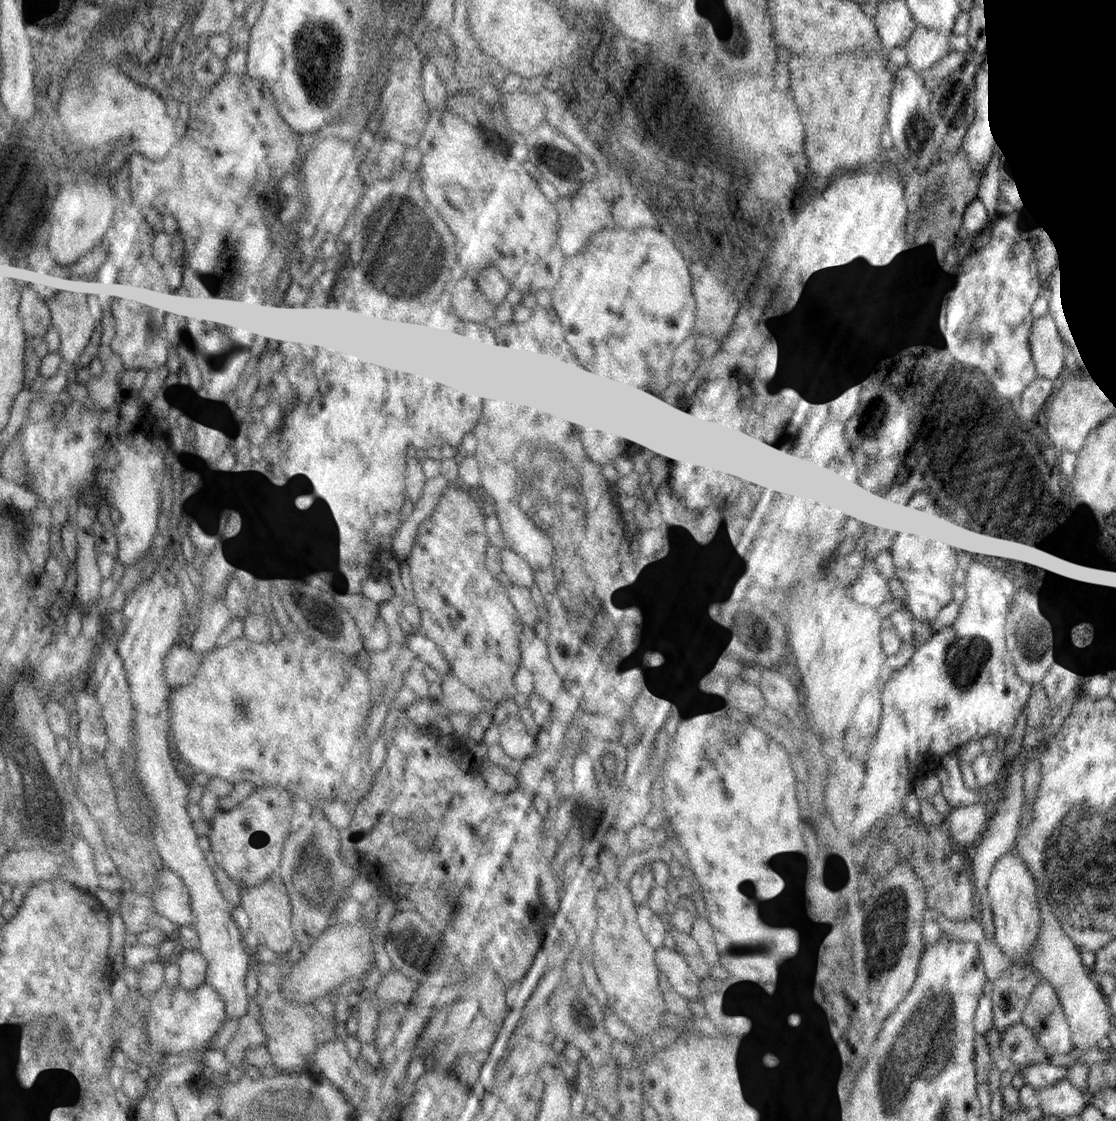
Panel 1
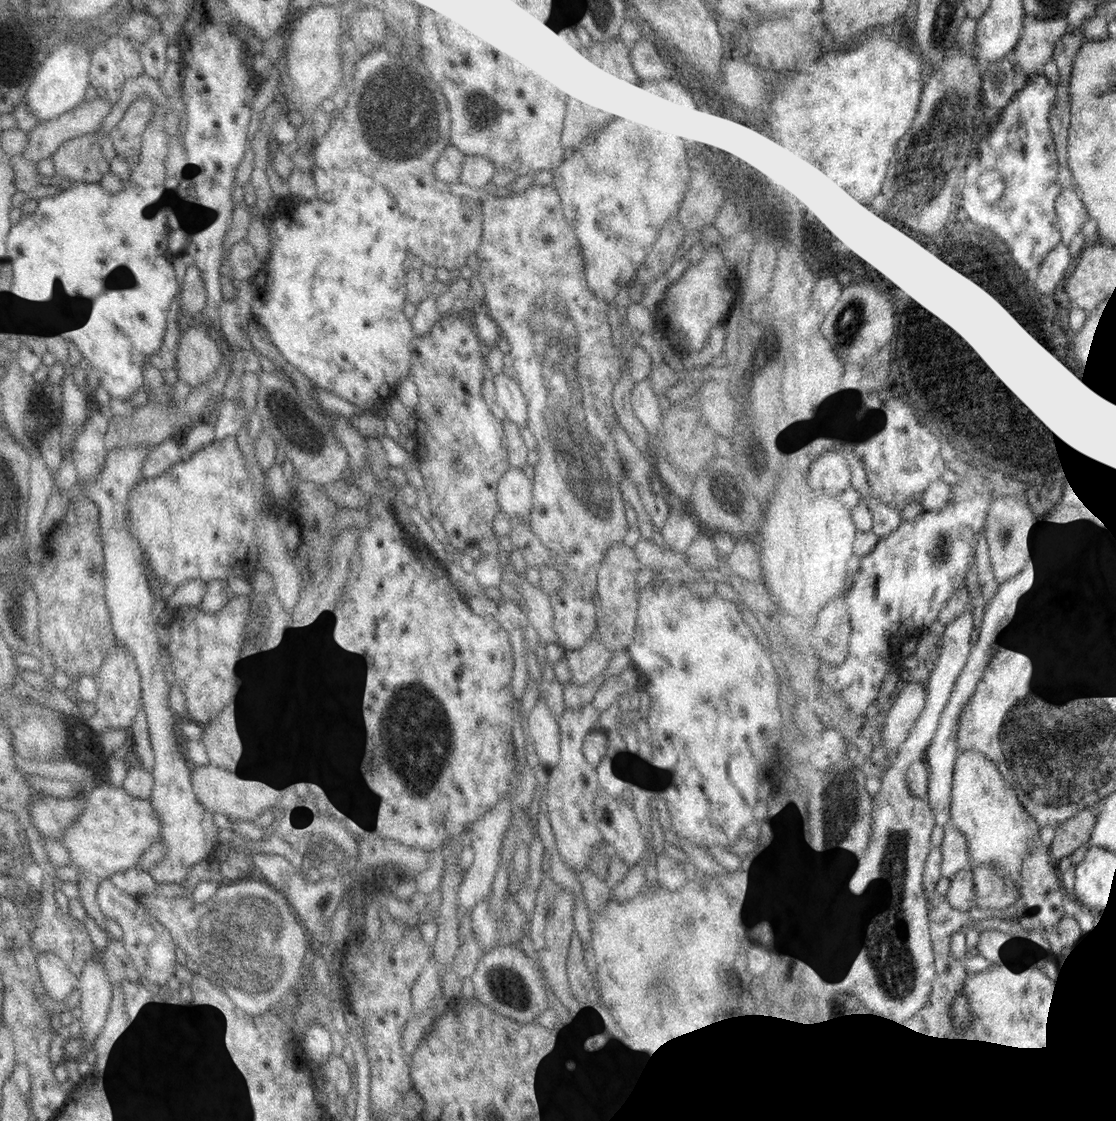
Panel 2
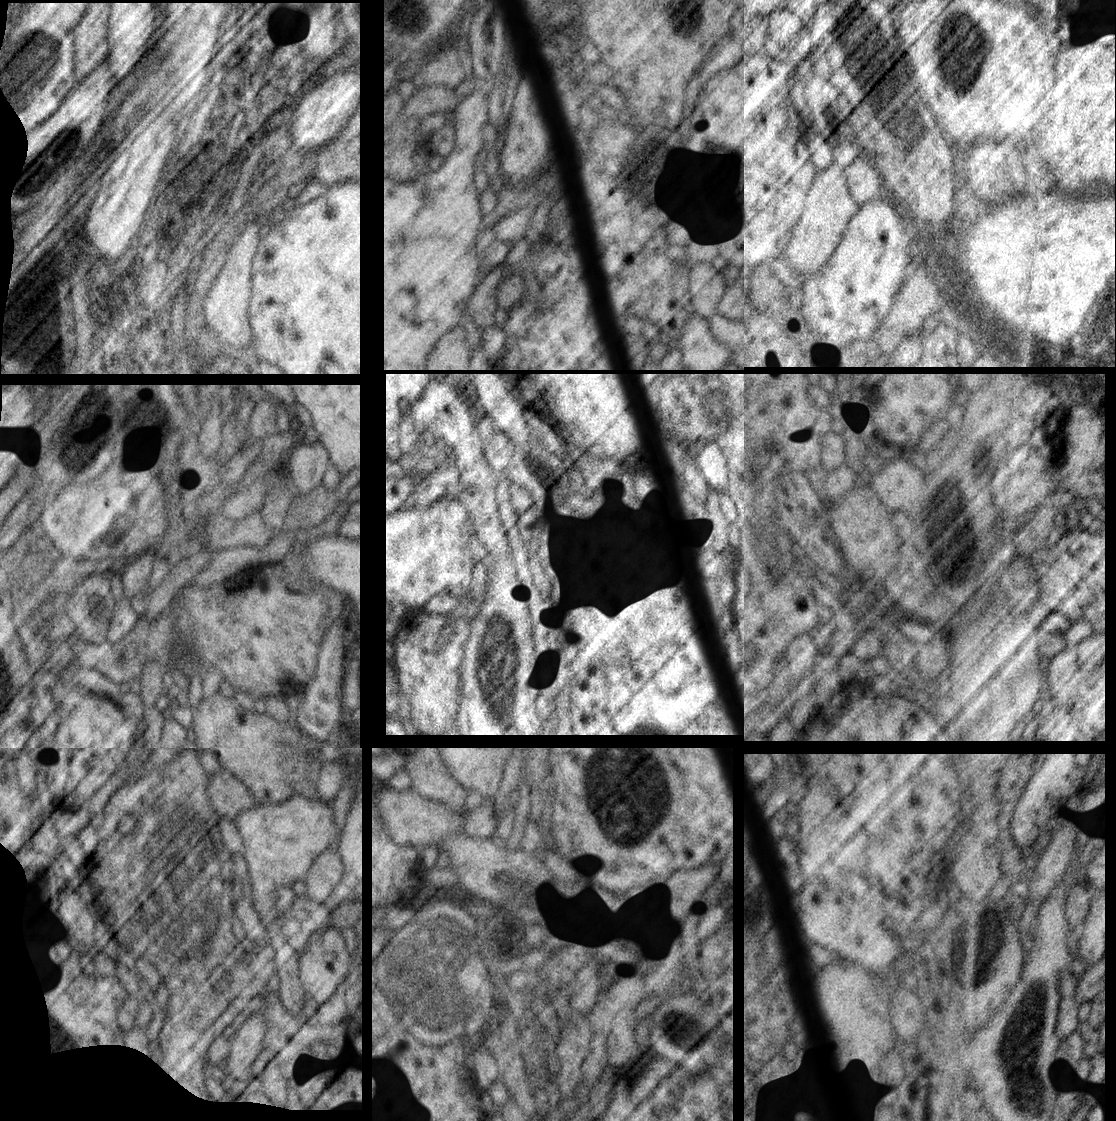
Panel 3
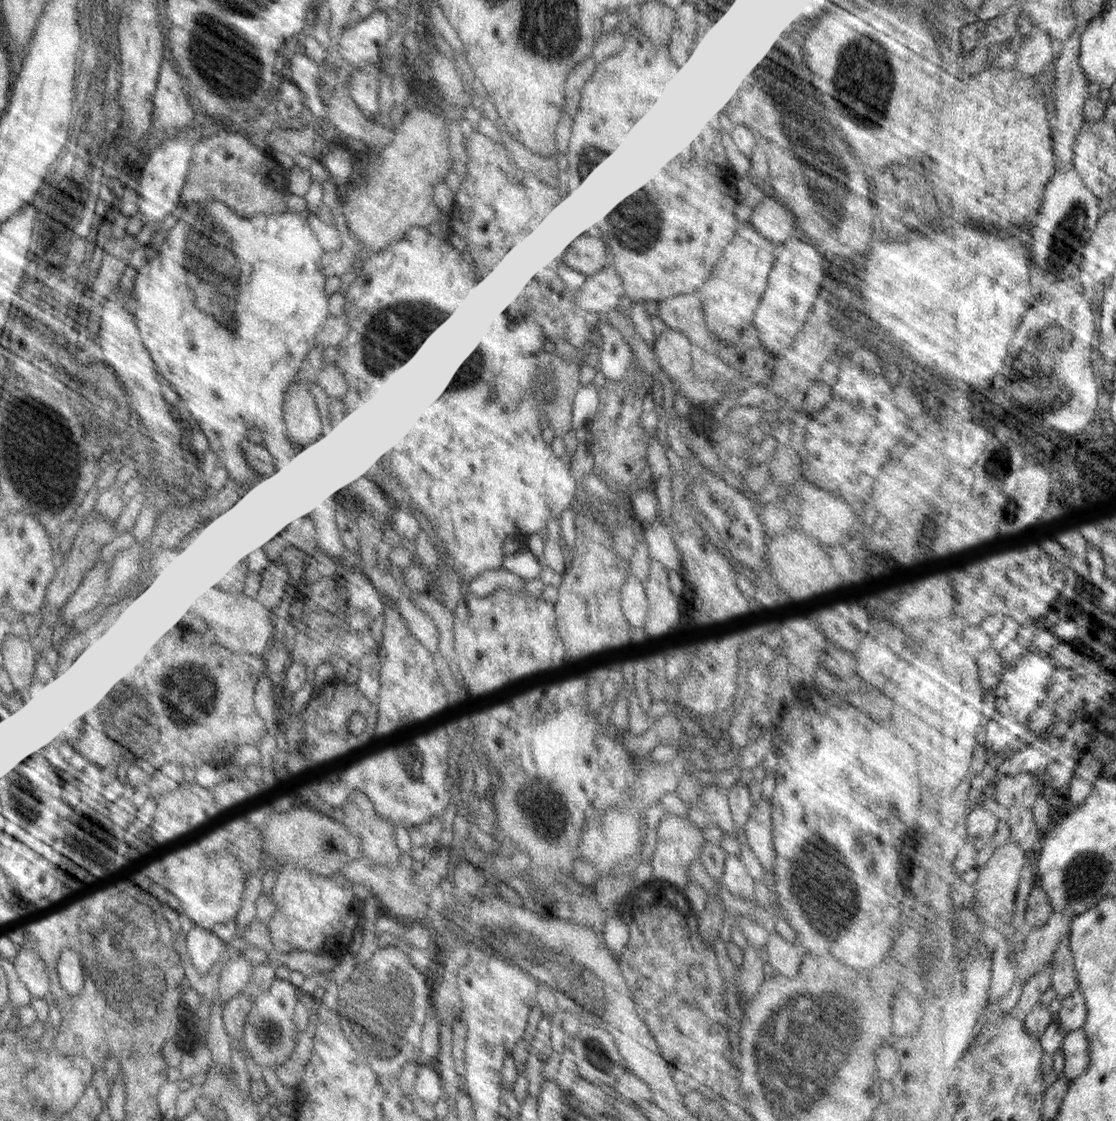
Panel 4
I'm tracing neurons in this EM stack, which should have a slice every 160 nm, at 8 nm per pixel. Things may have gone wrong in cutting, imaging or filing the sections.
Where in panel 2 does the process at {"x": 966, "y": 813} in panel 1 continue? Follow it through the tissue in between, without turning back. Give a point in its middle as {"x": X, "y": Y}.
{"x": 906, "y": 710}

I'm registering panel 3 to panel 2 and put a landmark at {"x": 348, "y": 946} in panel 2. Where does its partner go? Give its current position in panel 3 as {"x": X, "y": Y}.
{"x": 533, "y": 981}

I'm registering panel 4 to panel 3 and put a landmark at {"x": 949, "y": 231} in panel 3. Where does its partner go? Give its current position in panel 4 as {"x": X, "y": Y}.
{"x": 871, "y": 254}

